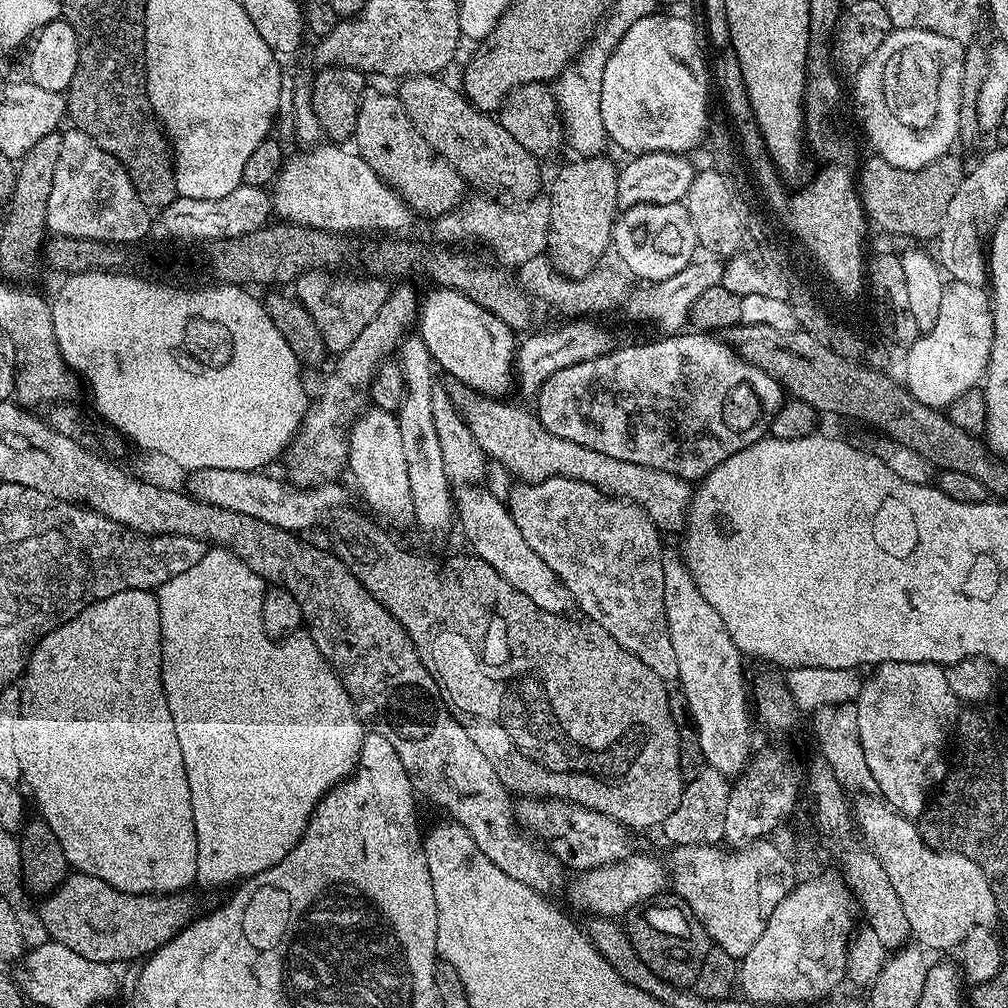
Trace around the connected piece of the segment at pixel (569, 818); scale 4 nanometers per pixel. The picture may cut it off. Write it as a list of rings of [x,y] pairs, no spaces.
[[[524,798],[515,805],[516,819],[525,832],[543,842],[565,869],[573,873],[613,864],[633,855],[632,836],[625,824],[593,808],[563,798]]]

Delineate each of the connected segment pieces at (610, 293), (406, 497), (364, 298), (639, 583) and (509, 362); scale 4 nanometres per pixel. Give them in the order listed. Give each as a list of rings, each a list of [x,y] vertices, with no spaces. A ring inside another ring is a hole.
[[[540,254],[517,267],[516,276],[521,287],[529,297],[545,300],[552,308],[560,312],[574,312],[570,314],[592,314],[592,311],[604,310],[611,304],[620,305],[627,301],[630,295],[628,288],[629,277],[623,271],[615,272],[612,268],[597,266],[590,274],[574,278],[557,271],[549,255]],[[628,279],[628,280],[627,280]]]
[[[372,406],[360,413],[348,439],[348,467],[365,500],[390,519],[412,516],[410,477],[406,471],[406,457],[402,451],[400,421],[391,411]]]
[[[328,270],[303,272],[294,282],[294,295],[310,318],[318,326],[322,334],[325,349],[329,353],[339,354],[346,351],[354,338],[374,322],[374,318],[382,310],[382,302],[386,302],[390,291],[389,285],[380,278],[364,278],[368,280],[347,280],[344,274],[333,274]]]
[[[551,476],[545,480],[513,483],[507,505],[508,513],[514,518],[514,522],[518,522],[518,530],[522,530],[522,538],[526,538],[526,542],[530,542],[534,554],[541,556],[546,562],[546,566],[550,566],[550,570],[554,570],[556,577],[570,590],[575,607],[581,608],[585,612],[583,615],[589,621],[602,626],[602,630],[610,633],[620,646],[633,652],[642,662],[646,662],[646,666],[650,666],[650,670],[661,674],[671,673],[676,655],[674,654],[674,646],[670,646],[670,634],[668,633],[666,610],[664,609],[664,552],[662,547],[660,548],[662,533],[654,521],[644,512],[644,509],[628,500],[622,500],[618,496],[610,496],[590,482],[582,482],[565,476]]]
[[[433,287],[433,292],[428,297],[423,297],[418,308],[418,321],[420,329],[418,335],[424,340],[426,347],[430,350],[433,361],[441,368],[449,372],[455,381],[465,384],[468,388],[475,388],[477,392],[485,395],[504,394],[508,387],[514,384],[514,361],[518,343],[517,333],[502,318],[490,314],[478,302],[474,302],[466,294],[462,294],[456,288]]]

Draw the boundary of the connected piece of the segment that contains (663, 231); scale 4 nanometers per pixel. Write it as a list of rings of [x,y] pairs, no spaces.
[[[683,203],[635,204],[623,209],[612,228],[612,248],[620,255],[621,262],[625,264],[623,267],[633,277],[636,275],[640,282],[674,278],[678,270],[692,263],[698,252],[694,226]]]

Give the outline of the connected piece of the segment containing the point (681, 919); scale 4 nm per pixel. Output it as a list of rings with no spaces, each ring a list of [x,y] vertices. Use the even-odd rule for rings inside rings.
[[[675,894],[651,896],[646,902],[638,902],[638,906],[631,908],[622,923],[634,950],[638,950],[638,958],[646,962],[655,976],[677,986],[695,985],[710,941],[702,922],[683,898]]]

